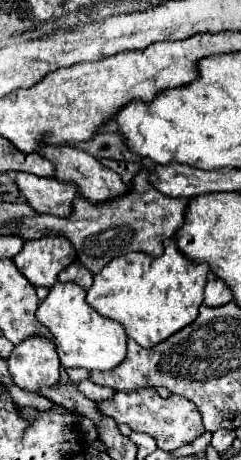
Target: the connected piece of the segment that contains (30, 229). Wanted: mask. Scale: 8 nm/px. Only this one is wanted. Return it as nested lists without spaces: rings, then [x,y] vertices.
[[[154,164],[144,166],[134,176],[130,190],[120,198],[112,198],[106,202],[90,202],[88,198],[78,196],[74,200],[74,212],[68,218],[56,218],[56,216],[26,218],[18,236],[22,236],[24,240],[34,240],[34,238],[42,238],[46,232],[64,234],[76,248],[78,260],[86,268],[90,268],[92,274],[100,272],[112,258],[128,252],[146,252],[150,256],[162,256],[164,240],[172,238],[184,224],[188,200],[160,194],[150,184],[152,172],[154,172]]]

